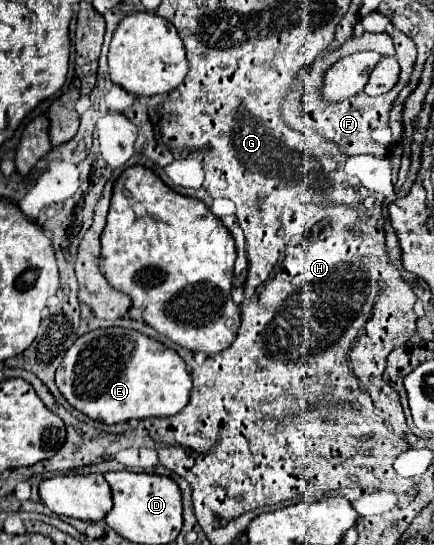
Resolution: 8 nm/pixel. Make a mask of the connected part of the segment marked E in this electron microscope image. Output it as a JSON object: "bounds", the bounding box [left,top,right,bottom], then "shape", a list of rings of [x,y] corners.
{"bounds":[56,328,192,424],"shape":[[[102,328],[102,330],[92,330],[92,332],[84,334],[84,336],[80,336],[80,338],[68,348],[68,352],[64,354],[64,358],[62,358],[62,362],[60,362],[58,370],[56,370],[56,386],[58,386],[58,390],[62,392],[62,396],[64,396],[78,412],[82,412],[82,414],[86,414],[88,418],[92,418],[92,420],[96,420],[96,422],[102,422],[102,424],[118,424],[118,422],[128,422],[128,420],[132,420],[132,418],[142,420],[142,418],[150,418],[150,416],[174,416],[174,414],[178,414],[178,412],[188,404],[188,396],[190,396],[190,390],[192,390],[192,376],[190,376],[190,372],[186,370],[184,360],[182,360],[170,346],[166,346],[166,344],[162,344],[162,342],[158,342],[158,340],[154,340],[154,338],[138,332],[138,330],[130,330],[130,328]]]}

